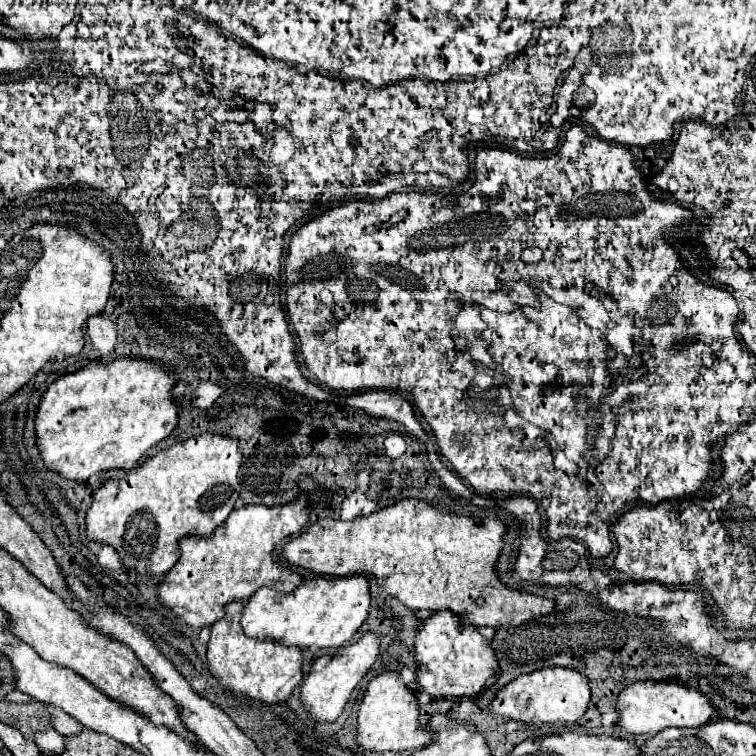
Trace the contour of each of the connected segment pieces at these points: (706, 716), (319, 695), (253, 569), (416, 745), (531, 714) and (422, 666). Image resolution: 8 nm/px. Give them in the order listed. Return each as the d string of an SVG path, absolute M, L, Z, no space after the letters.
M639 681L621 691L617 699L617 713L617 727L621 731L629 735L657 735L659 731L669 727L701 727L715 715L715 709L705 695L679 683Z
M369 633L369 635L363 635L355 645L339 647L327 655L315 659L311 673L307 675L307 679L301 685L301 703L303 703L303 709L307 711L307 715L311 719L315 719L317 723L333 723L341 715L345 703L349 701L351 691L357 687L361 677L375 663L377 655L379 655L379 639Z
M301 495L297 501L279 507L245 505L241 509L235 509L209 539L181 539L179 561L157 585L161 603L169 607L177 617L181 617L189 627L203 629L225 617L225 603L247 601L263 585L279 589L281 581L281 593L293 591L301 585L301 575L285 571L285 563L277 561L273 551L279 547L281 539L299 533L307 523L307 517L307 497Z
M397 673L377 675L367 685L367 691L359 705L355 743L367 755L387 753L387 751L413 753L427 745L427 737L423 735L423 729L419 727L417 717L419 717L417 697L405 683L399 683Z
M565 667L539 669L529 675L521 675L499 689L495 699L489 703L489 711L495 717L523 721L523 723L575 723L583 717L589 703L589 685L583 675Z
M437 611L415 633L413 657L417 663L417 693L443 697L473 697L483 687L495 683L499 667L489 641L475 627L461 627L451 611Z

